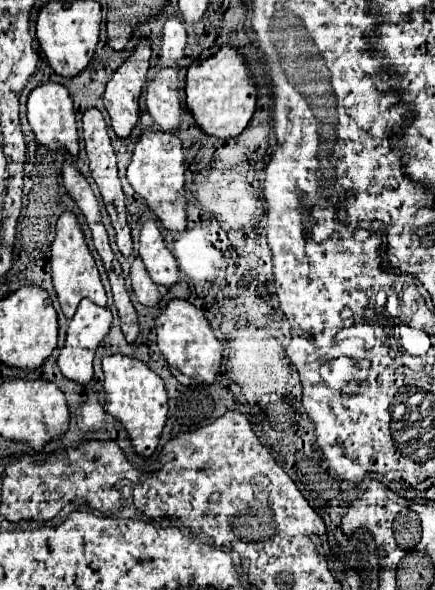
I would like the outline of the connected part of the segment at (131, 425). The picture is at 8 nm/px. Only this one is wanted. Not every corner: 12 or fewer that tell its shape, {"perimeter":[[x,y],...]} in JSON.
{"perimeter":[[104,356],[104,408],[150,456],[166,424],[164,380],[144,362]]}

